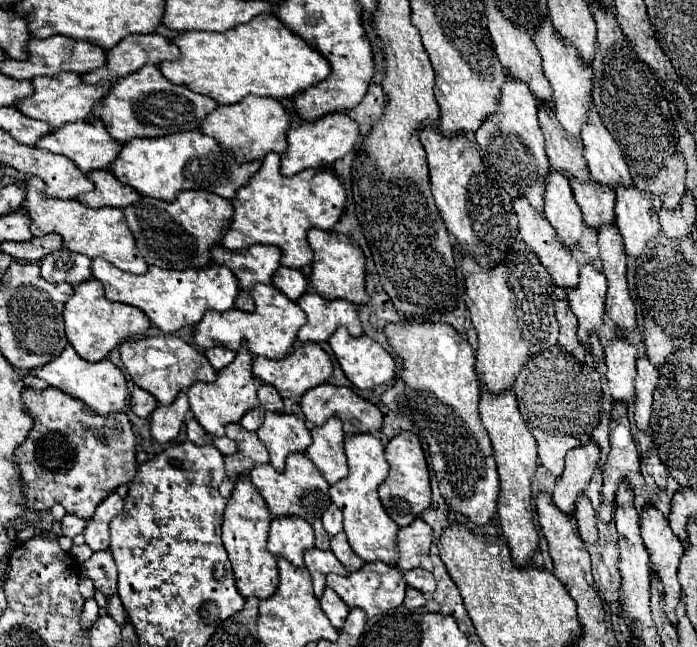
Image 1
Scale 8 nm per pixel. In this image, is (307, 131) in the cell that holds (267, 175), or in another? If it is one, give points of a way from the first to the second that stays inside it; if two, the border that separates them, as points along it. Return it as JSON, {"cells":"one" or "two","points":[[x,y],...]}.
{"cells":"two","points":[[281,155],[280,172],[287,177],[294,176],[294,174],[298,174],[298,172],[302,172],[302,170],[323,170],[330,168]]}

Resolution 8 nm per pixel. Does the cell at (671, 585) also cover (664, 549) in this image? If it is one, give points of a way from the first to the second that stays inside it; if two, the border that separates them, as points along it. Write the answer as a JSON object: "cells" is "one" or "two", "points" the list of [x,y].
{"cells":"one","points":[[661,567]]}

